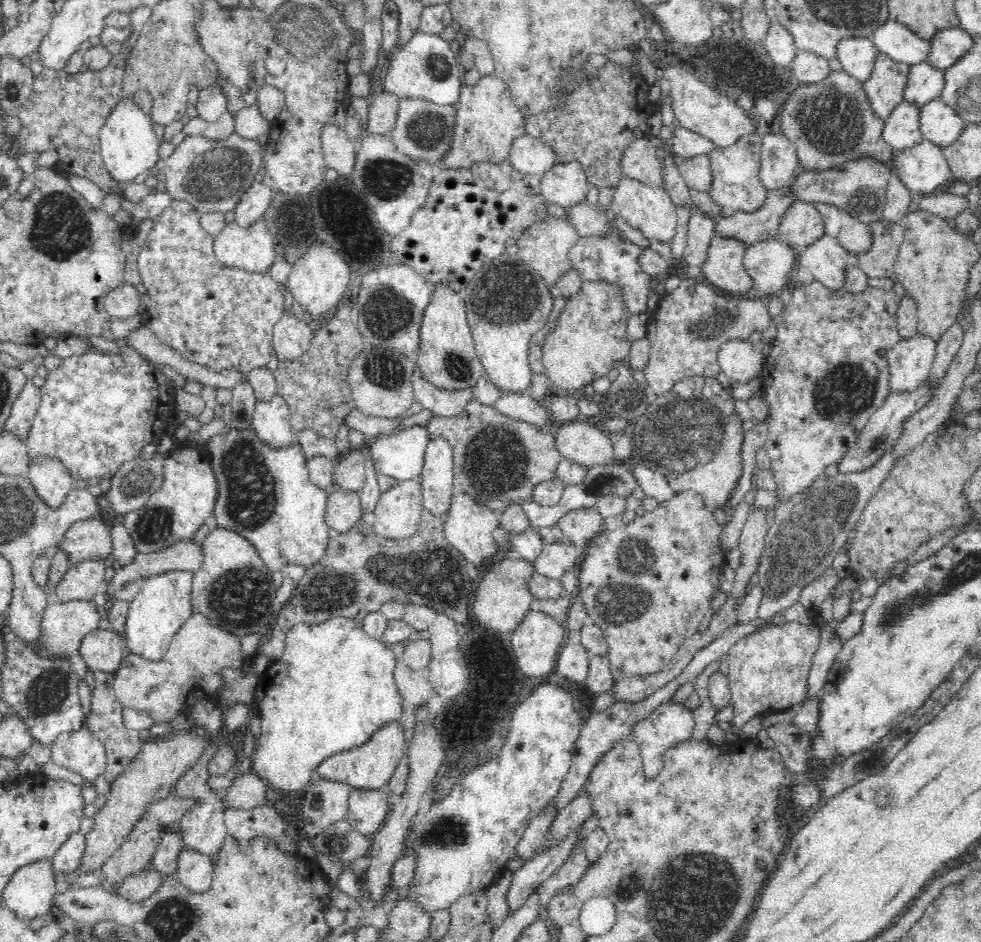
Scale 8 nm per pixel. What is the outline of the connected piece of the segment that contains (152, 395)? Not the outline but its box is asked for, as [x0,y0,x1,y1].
[27,337,178,481]

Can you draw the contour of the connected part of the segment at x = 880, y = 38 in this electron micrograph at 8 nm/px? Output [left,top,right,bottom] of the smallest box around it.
[870,18,929,66]

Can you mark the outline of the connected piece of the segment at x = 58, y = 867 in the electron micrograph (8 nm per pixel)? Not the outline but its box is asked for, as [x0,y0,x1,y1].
[50,831,85,874]

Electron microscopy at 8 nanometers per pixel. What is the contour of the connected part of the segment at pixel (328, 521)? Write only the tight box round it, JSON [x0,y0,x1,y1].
[323,487,362,534]

